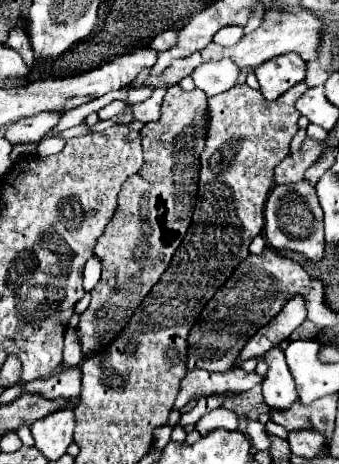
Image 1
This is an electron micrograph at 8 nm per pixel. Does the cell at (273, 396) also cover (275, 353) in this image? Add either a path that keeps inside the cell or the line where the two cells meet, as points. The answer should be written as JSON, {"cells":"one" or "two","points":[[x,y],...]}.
{"cells":"one","points":[[274,374]]}

